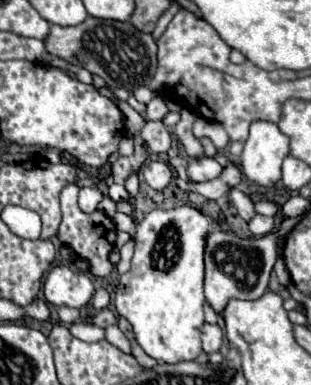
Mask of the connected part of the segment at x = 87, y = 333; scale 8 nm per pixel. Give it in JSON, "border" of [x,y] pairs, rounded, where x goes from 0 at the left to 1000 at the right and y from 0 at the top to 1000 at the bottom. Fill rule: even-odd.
{"border":[[[238,836],[219,847],[225,868],[244,873],[251,883],[270,883],[270,888],[315,888],[334,878],[334,857],[315,852],[315,847],[289,847],[289,842],[270,842],[270,836]]]}

